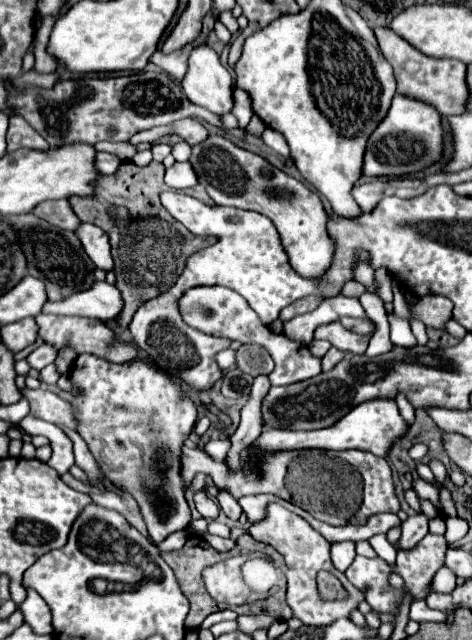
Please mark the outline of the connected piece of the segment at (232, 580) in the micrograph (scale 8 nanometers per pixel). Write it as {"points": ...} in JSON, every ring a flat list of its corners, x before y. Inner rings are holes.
{"points":[[260,553,237,556,218,562,204,570,204,584,208,594,226,604,244,604,246,597,255,597,243,580,241,566,247,560,265,557]]}

